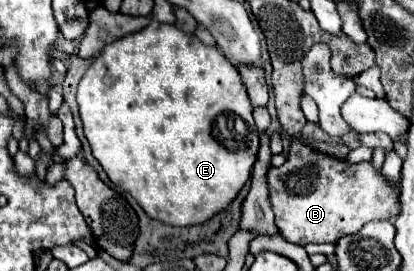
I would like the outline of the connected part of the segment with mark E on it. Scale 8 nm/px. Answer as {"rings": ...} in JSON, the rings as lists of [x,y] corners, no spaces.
{"rings":[[[150,22],[144,30],[134,32],[126,38],[120,38],[120,40],[108,44],[102,50],[102,54],[98,58],[94,58],[92,66],[82,76],[82,80],[78,84],[76,100],[78,100],[80,116],[84,122],[84,134],[88,138],[88,144],[92,148],[94,158],[104,168],[108,180],[114,186],[124,188],[140,204],[140,208],[154,220],[160,220],[160,222],[170,224],[170,226],[204,224],[214,214],[228,208],[230,202],[238,196],[238,192],[244,188],[244,184],[250,178],[250,172],[252,172],[252,166],[254,166],[256,154],[258,154],[258,130],[256,130],[256,122],[252,118],[252,104],[250,104],[248,92],[244,90],[244,82],[240,78],[240,72],[218,52],[216,46],[206,46],[198,40],[198,36],[184,34],[182,30],[178,30],[172,24]]]}

